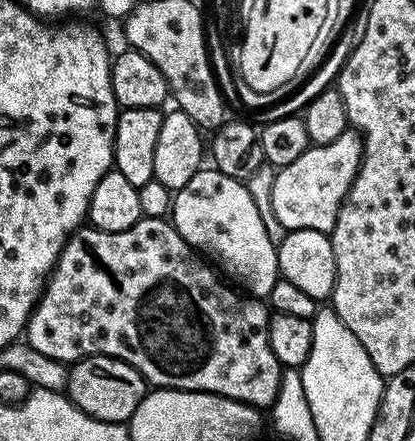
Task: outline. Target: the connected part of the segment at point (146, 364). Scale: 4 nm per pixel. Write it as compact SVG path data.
M141 216L140 221L134 223L134 227L130 227L126 231L111 233L101 229L81 227L69 237L68 242L62 247L56 266L48 274L44 289L40 292L40 297L28 317L26 343L30 347L34 347L34 351L39 351L41 355L65 363L75 363L81 361L83 357L113 357L119 361L125 361L138 370L144 377L145 382L152 387L193 389L199 393L217 393L247 405L270 407L278 395L282 367L278 363L278 359L274 359L274 351L270 351L270 339L268 338L269 316L269 306L261 298L245 295L233 288L231 284L225 283L221 274L197 250L187 244L186 239L182 239L182 235L178 235L176 226L172 224L171 220L163 217Z

